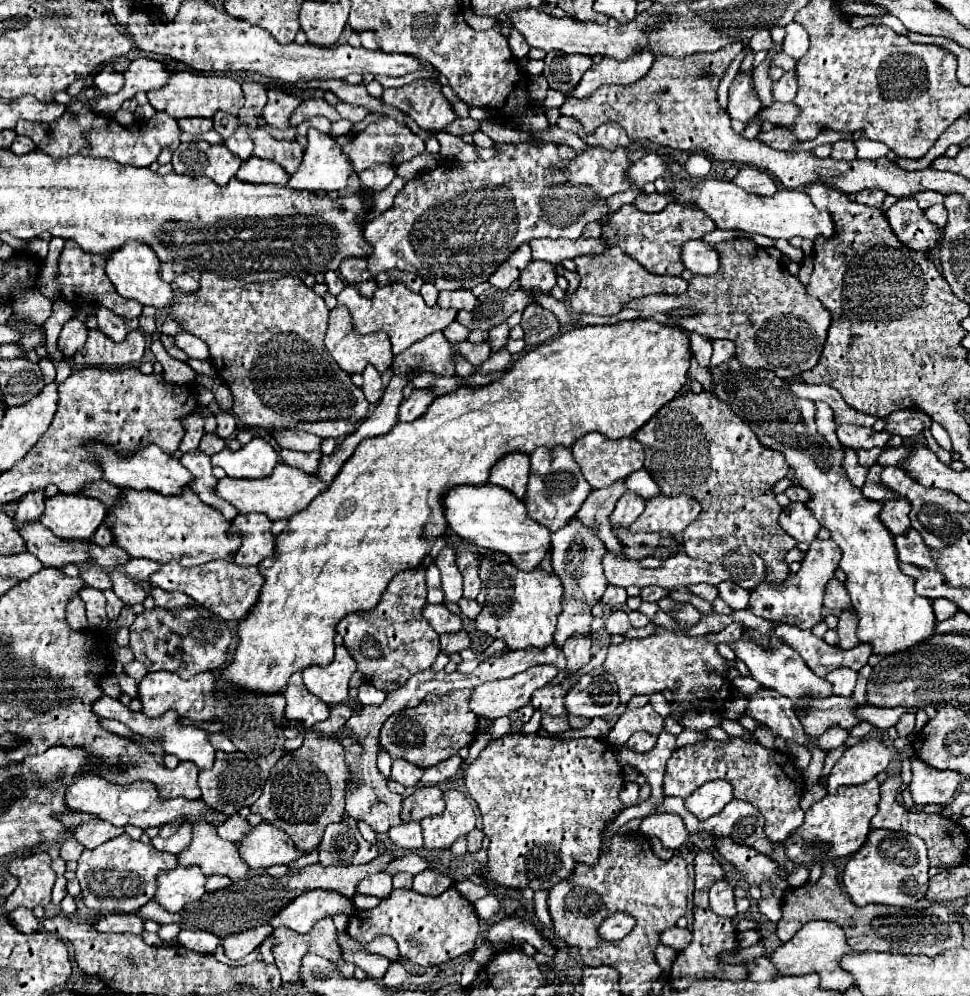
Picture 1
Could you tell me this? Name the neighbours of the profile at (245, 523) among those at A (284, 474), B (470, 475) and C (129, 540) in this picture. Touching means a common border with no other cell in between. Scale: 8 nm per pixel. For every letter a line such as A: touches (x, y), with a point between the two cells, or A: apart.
A: touches (258, 512)
B: touches (272, 554)
C: touches (241, 539)

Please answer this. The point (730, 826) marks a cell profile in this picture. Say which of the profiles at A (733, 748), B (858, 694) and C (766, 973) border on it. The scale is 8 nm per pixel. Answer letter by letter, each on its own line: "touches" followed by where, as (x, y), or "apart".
A: touches (760, 813)
B: apart
C: apart

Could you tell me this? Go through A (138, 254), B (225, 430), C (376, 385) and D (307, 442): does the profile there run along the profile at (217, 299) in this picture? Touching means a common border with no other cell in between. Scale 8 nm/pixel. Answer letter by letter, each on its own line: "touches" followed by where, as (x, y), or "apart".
A: touches (173, 301)
B: touches (235, 417)
C: touches (364, 396)
D: touches (296, 429)

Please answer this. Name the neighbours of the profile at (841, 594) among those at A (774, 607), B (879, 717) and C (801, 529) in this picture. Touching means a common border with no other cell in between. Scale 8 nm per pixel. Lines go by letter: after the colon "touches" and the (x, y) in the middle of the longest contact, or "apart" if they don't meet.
A: touches (825, 590)
B: apart
C: apart

